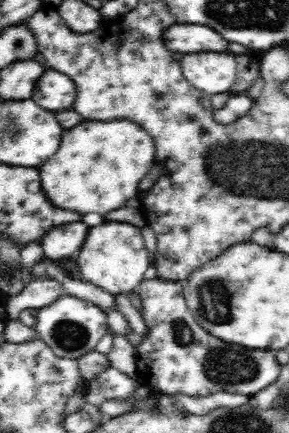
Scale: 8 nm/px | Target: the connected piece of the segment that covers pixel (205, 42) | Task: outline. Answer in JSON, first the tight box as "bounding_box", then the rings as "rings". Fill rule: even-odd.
{"bounding_box":[162,24,228,52],"rings":[[[172,24],[170,28],[166,28],[166,32],[162,32],[162,40],[166,40],[166,48],[170,52],[228,52],[228,41],[224,41],[213,29],[201,24]]]}

